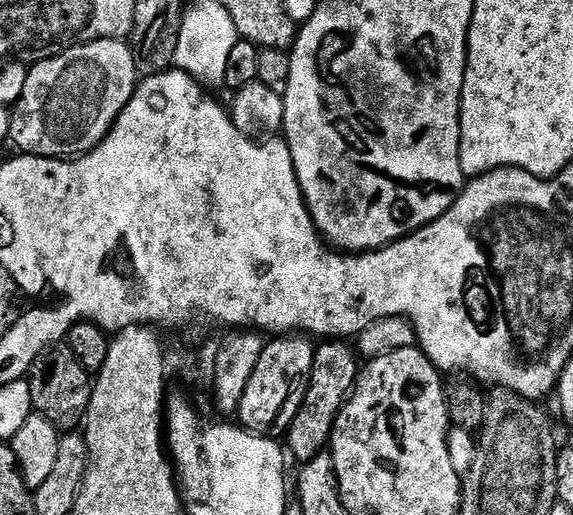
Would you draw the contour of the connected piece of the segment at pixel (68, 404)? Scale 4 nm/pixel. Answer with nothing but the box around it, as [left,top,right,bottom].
[28,345,94,432]

